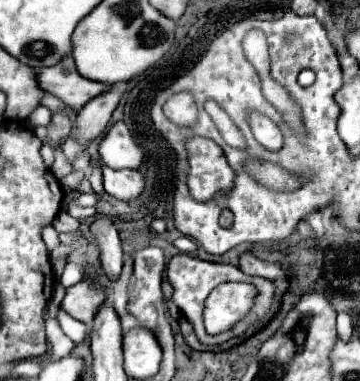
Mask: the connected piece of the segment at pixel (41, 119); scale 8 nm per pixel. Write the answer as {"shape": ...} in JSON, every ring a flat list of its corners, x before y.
{"shape":[[38,107,30,117,28,117,28,123,34,125,34,127,40,127,40,125,48,125,52,119,52,111,48,107]]}

